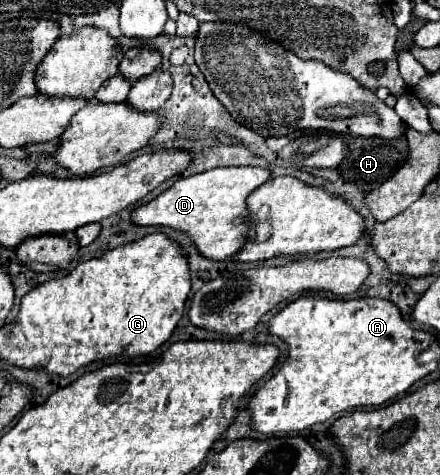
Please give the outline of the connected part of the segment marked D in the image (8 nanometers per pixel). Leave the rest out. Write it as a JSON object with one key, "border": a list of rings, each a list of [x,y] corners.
{"border":[[[216,167],[198,175],[182,177],[156,199],[140,205],[132,213],[132,221],[136,225],[174,227],[188,233],[204,257],[218,261],[230,259],[242,249],[242,241],[248,241],[252,227],[246,217],[246,197],[270,177],[270,169],[264,167]]]}

